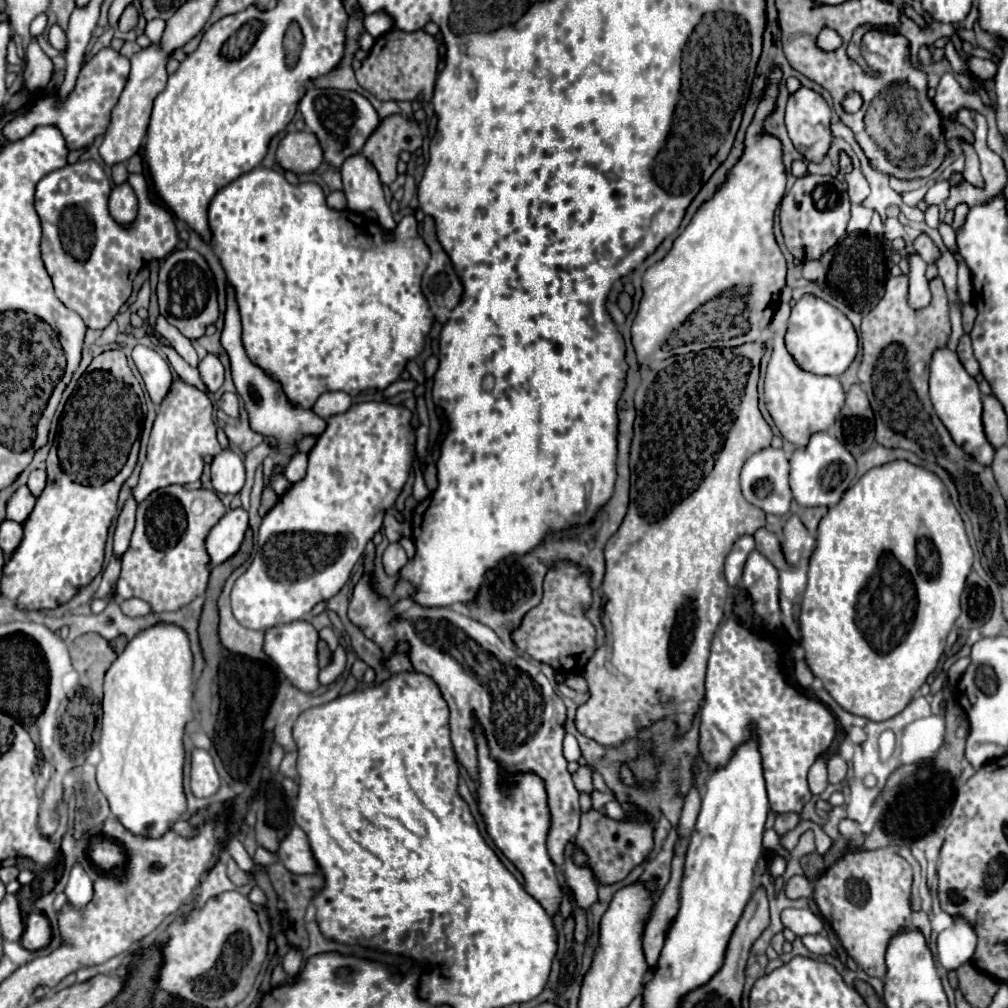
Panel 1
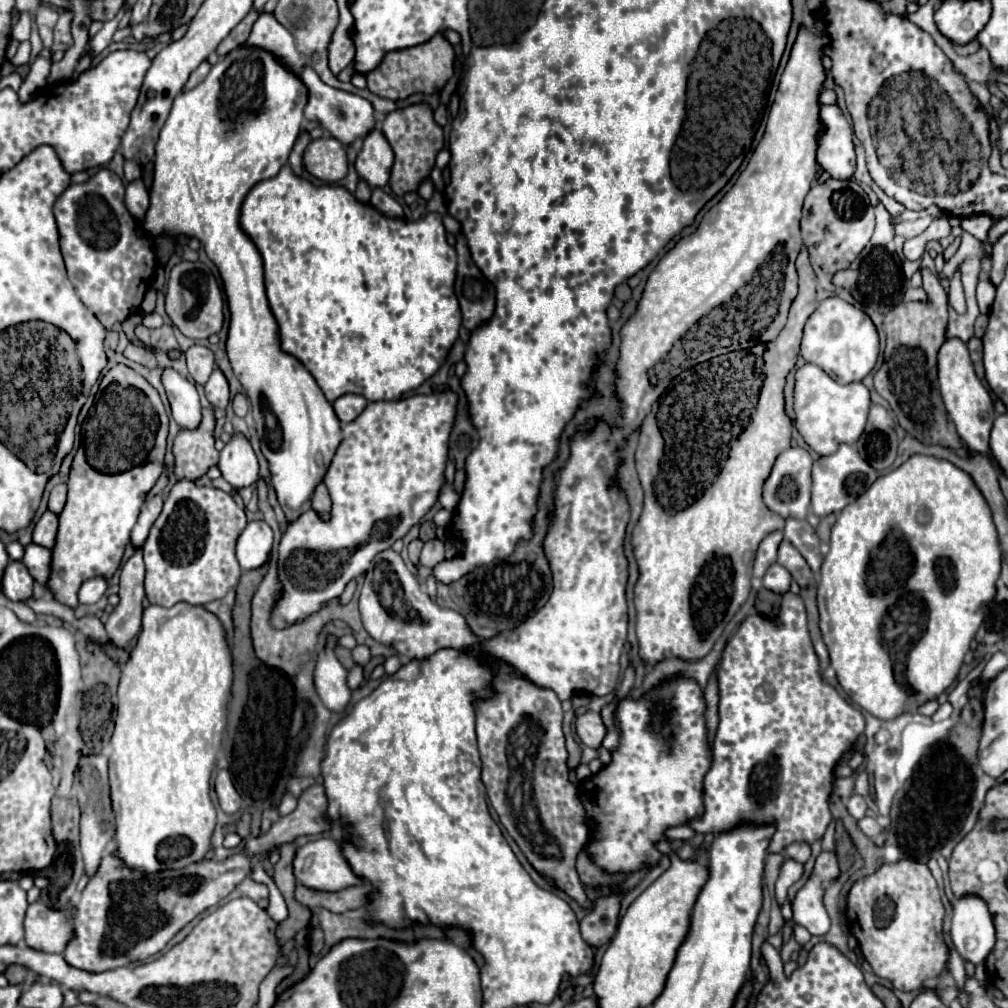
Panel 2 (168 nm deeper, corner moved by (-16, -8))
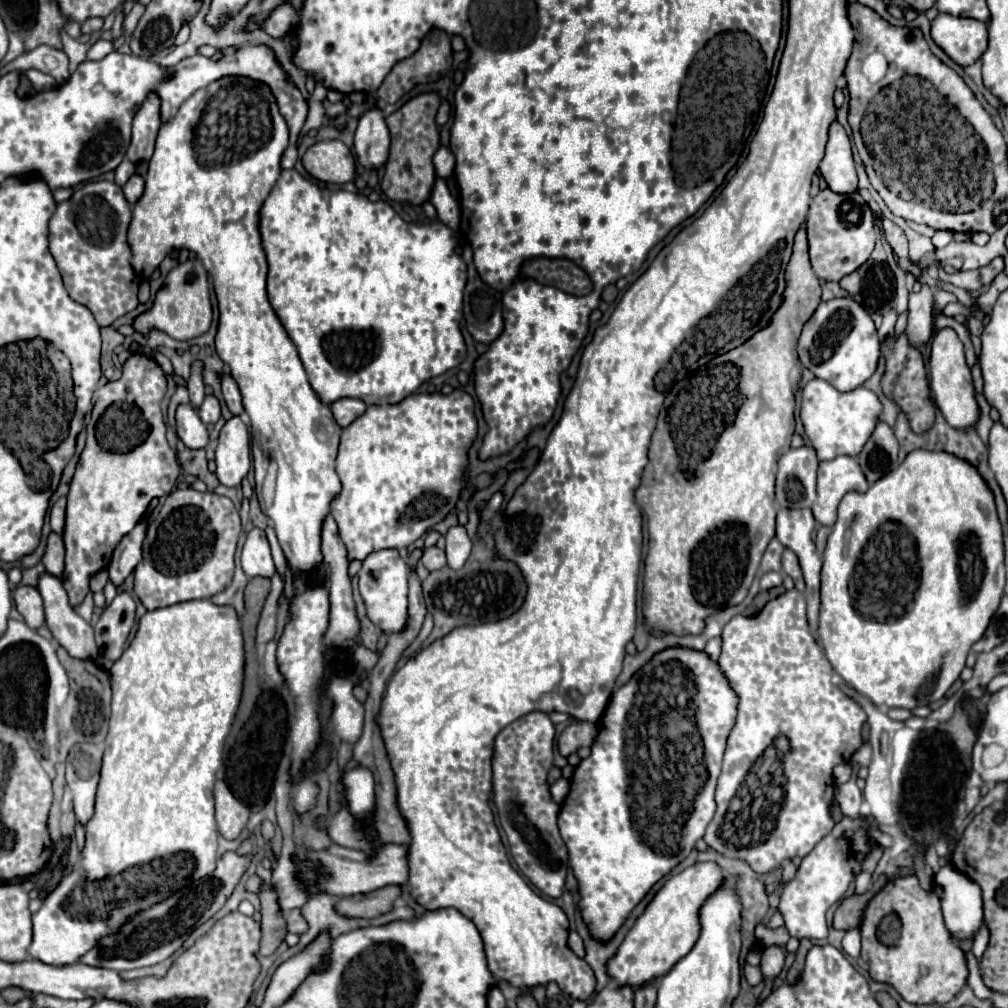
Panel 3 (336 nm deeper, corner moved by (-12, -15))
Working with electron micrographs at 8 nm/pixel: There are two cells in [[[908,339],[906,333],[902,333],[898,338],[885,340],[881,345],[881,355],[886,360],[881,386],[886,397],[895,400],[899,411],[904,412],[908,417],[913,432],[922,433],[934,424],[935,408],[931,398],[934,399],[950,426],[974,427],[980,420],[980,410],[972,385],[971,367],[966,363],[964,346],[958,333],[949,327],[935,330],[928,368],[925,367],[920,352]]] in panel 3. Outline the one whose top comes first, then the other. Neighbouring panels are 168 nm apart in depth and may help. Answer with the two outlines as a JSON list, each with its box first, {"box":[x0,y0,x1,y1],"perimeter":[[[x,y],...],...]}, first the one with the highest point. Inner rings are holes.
[{"box":[928,328,980,428],"perimeter":[[[953,328],[936,329],[932,340],[928,377],[932,399],[938,405],[944,419],[955,428],[974,427],[980,420],[980,410],[976,403],[972,374],[965,360],[965,351],[958,333]]]},{"box":[881,333,935,433],"perimeter":[[[902,333],[898,338],[890,338],[882,343],[881,355],[886,360],[886,370],[881,386],[886,397],[894,399],[899,411],[908,417],[912,431],[922,433],[934,424],[935,408],[931,403],[928,368],[925,367],[920,352],[908,339],[906,333]]]}]

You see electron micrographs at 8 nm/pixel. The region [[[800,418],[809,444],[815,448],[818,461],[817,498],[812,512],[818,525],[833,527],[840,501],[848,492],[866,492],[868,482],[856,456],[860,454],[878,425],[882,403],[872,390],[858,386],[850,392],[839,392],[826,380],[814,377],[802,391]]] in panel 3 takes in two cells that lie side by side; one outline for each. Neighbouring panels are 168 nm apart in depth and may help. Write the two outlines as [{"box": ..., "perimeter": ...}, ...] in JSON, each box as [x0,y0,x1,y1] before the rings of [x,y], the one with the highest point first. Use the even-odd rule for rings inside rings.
[{"box":[800,377,883,461],"perimeter":[[[817,377],[804,386],[801,402],[800,418],[818,461],[832,460],[840,455],[858,456],[876,429],[883,410],[878,396],[864,385],[850,392],[839,392]]]},{"box":[812,455,866,527],"perimeter":[[[840,455],[820,461],[817,471],[817,498],[812,512],[818,525],[833,527],[840,501],[848,492],[866,492],[866,475],[854,456]]]}]

